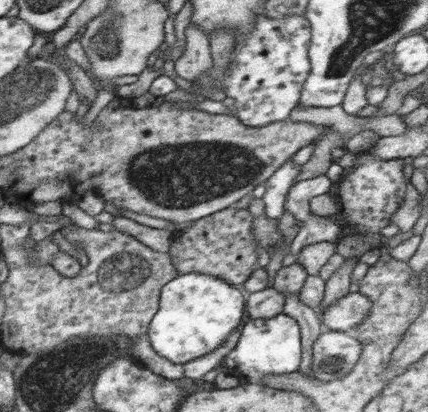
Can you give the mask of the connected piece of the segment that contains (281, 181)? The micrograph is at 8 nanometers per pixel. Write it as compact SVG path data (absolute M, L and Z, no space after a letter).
M284 161L274 173L264 182L265 193L262 194L264 216L269 219L278 219L283 213L283 202L286 191L295 182L300 172L300 166L292 161Z

